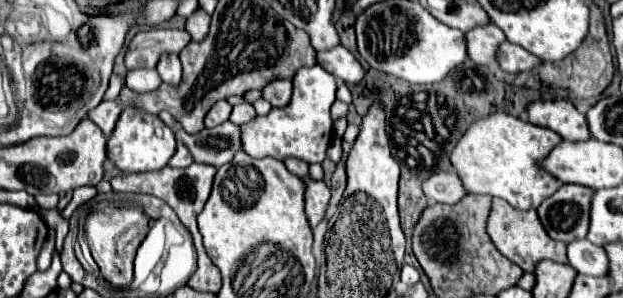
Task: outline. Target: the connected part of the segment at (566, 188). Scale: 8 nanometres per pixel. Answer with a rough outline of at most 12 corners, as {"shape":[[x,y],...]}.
{"shape":[[565,183],[537,213],[563,243],[585,239],[595,189]]}

